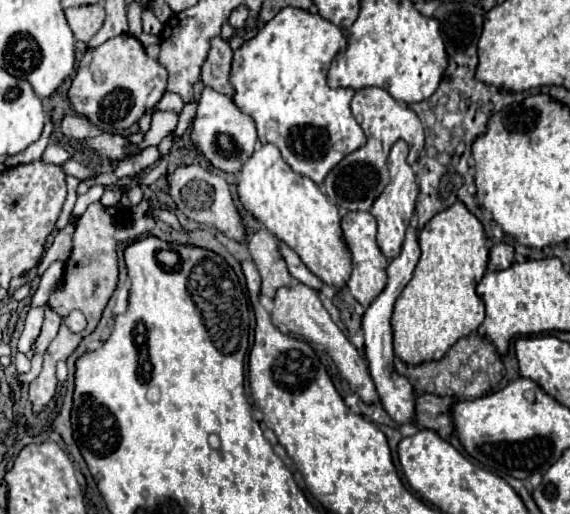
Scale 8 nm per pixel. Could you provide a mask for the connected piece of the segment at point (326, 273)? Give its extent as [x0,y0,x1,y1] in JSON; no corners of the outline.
[239,144,351,288]

